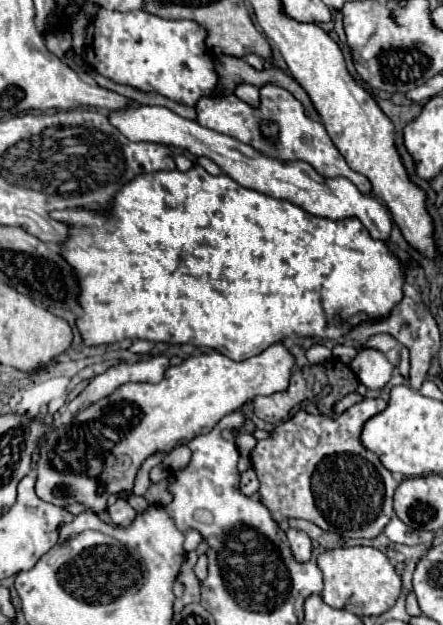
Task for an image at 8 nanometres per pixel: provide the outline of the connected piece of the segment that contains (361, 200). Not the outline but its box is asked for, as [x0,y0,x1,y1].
[109,105,391,241]

